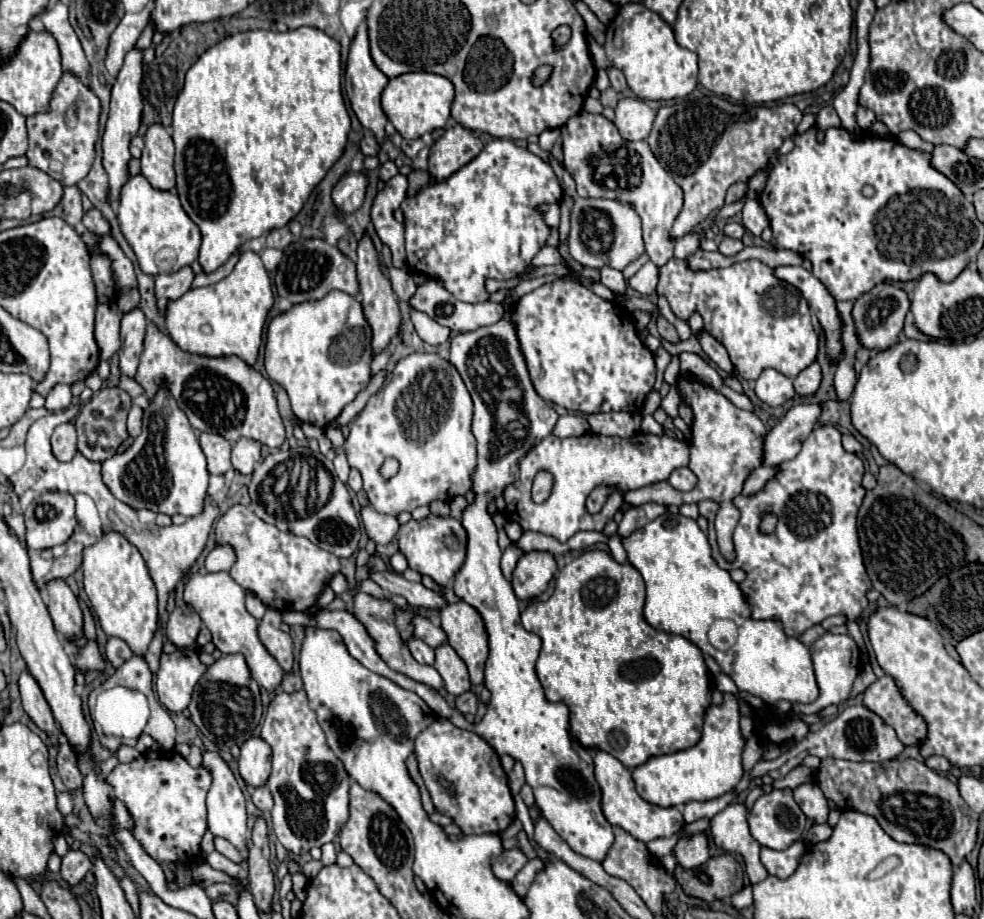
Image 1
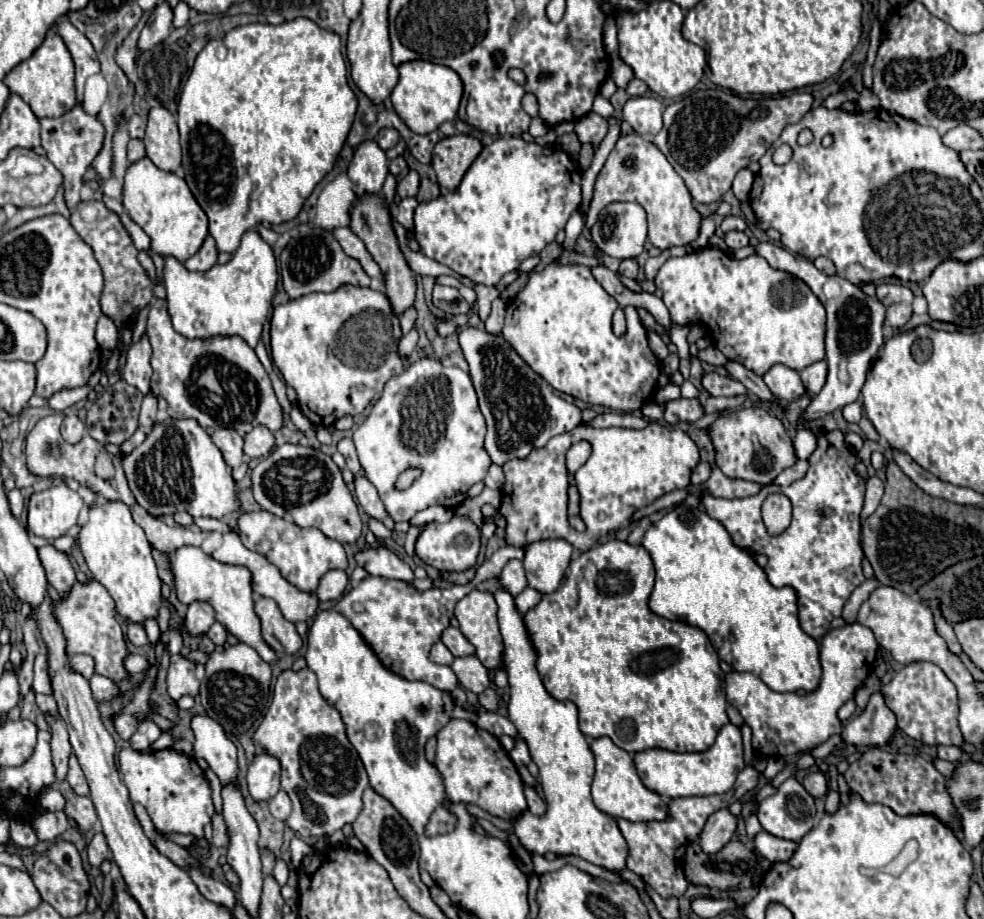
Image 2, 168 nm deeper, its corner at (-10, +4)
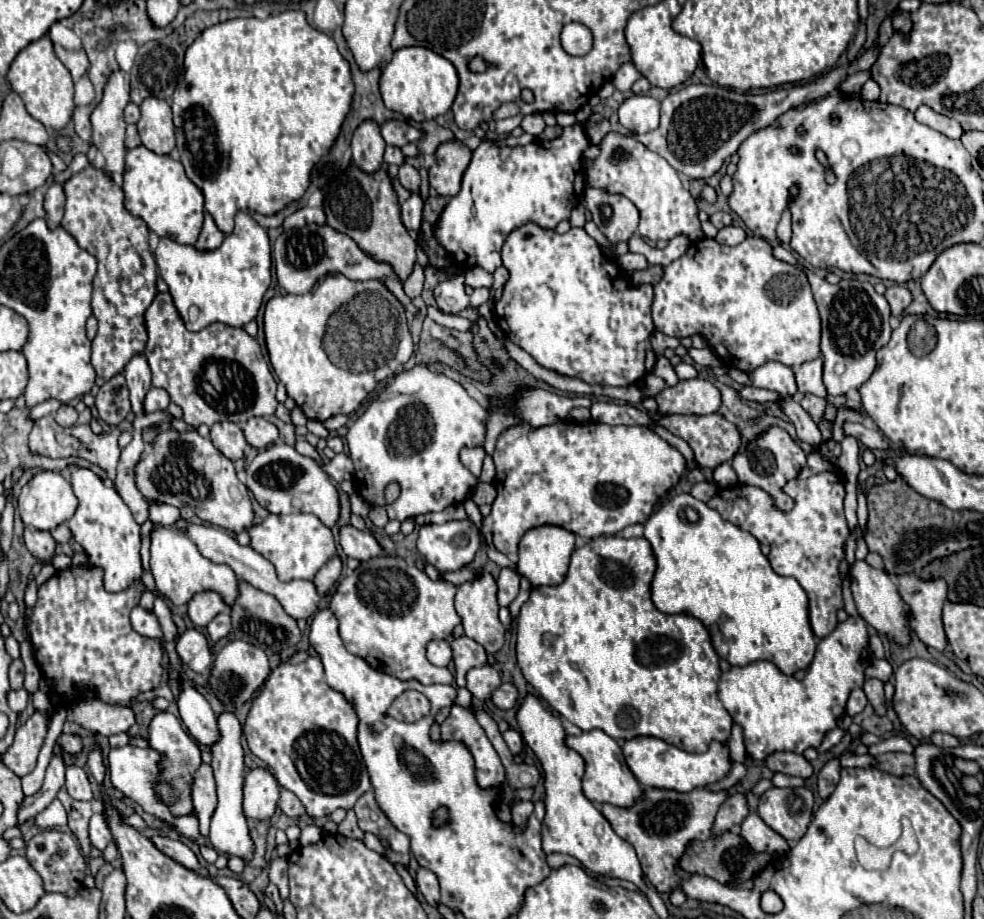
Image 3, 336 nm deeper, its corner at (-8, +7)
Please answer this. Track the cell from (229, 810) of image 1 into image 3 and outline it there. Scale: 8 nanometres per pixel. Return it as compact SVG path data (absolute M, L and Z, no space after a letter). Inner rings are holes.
M192 685L182 687L180 697L178 697L178 709L180 709L180 717L184 725L188 727L190 735L198 743L208 745L208 747L218 743L216 715L200 691L196 691Z

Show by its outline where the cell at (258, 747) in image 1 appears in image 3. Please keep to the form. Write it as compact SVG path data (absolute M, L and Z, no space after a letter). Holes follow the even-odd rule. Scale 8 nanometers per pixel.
M256 767L244 777L244 815L248 819L270 819L276 811L280 785L270 769Z

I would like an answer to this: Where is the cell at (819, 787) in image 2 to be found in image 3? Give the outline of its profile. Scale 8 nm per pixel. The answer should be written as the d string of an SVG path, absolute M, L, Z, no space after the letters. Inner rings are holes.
M774 753L766 759L766 765L774 773L786 773L802 779L808 779L812 775L812 765L802 755L796 753Z

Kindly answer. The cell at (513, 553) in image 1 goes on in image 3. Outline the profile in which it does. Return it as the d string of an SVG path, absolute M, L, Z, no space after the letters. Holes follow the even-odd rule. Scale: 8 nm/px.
M504 567L496 579L496 585L498 585L498 603L508 607L520 591L520 575L514 569Z

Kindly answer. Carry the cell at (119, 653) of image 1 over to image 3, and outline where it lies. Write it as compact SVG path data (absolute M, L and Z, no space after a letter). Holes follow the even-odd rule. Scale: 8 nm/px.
M134 607L132 609L132 629L144 637L152 637L152 639L160 639L162 631L158 631L158 619L154 613L144 611L142 607Z

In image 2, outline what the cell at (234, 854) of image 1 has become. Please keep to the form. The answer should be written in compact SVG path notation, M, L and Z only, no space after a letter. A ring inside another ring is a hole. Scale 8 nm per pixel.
M214 812L212 816L212 846L226 846L228 844L228 836L224 830L224 818Z

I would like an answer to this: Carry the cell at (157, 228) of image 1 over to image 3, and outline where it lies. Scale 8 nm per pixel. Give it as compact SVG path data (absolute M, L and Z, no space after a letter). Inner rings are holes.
M144 145L128 151L122 191L126 195L126 209L132 215L142 217L148 229L158 237L168 237L182 245L196 243L204 223L204 197L200 189L186 177L180 161L170 155L156 155Z

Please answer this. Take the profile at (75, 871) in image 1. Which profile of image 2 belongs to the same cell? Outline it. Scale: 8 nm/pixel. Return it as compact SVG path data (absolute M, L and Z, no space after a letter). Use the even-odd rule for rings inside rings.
M98 830L92 838L92 842L88 844L88 862L92 866L100 866L106 858L110 858L110 848L106 844L106 838L104 834Z

